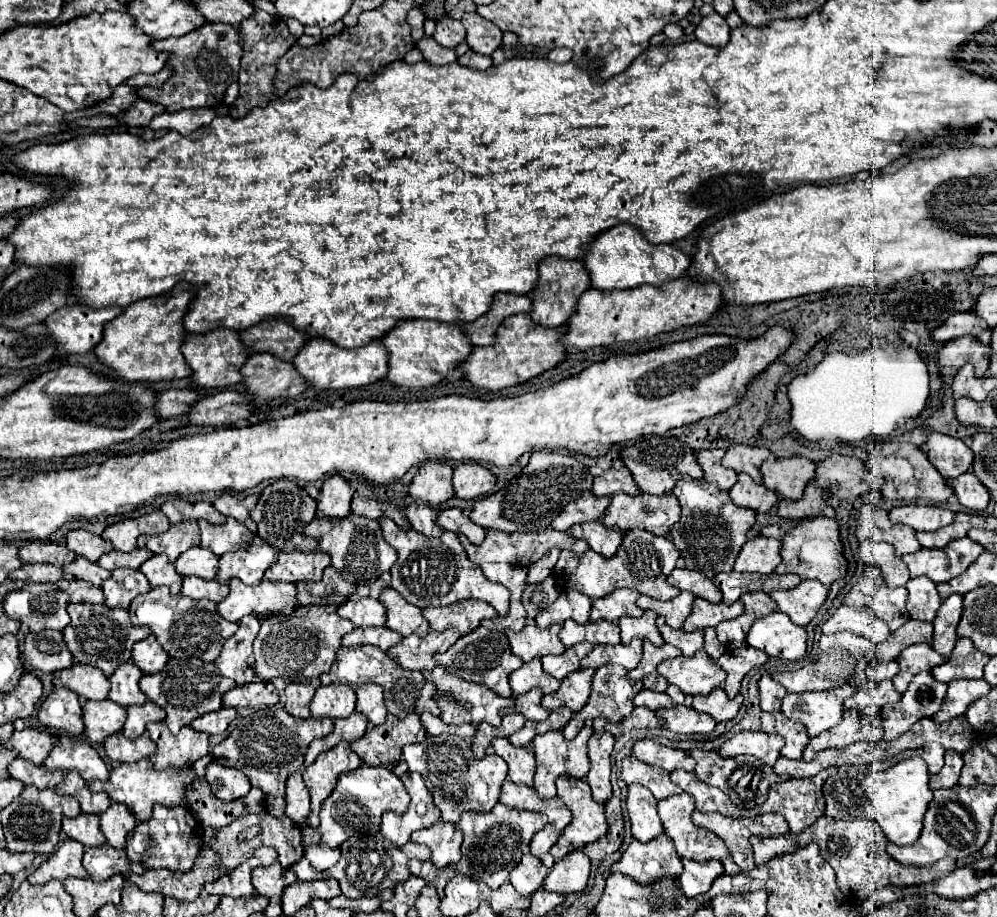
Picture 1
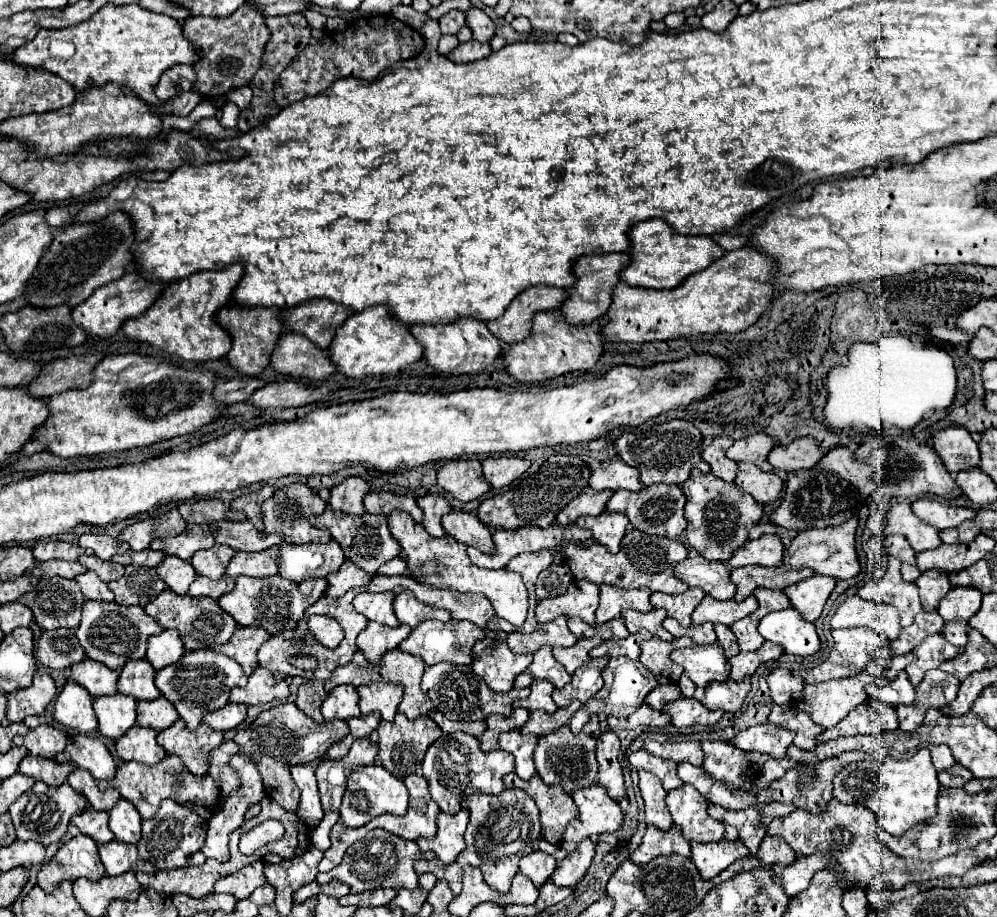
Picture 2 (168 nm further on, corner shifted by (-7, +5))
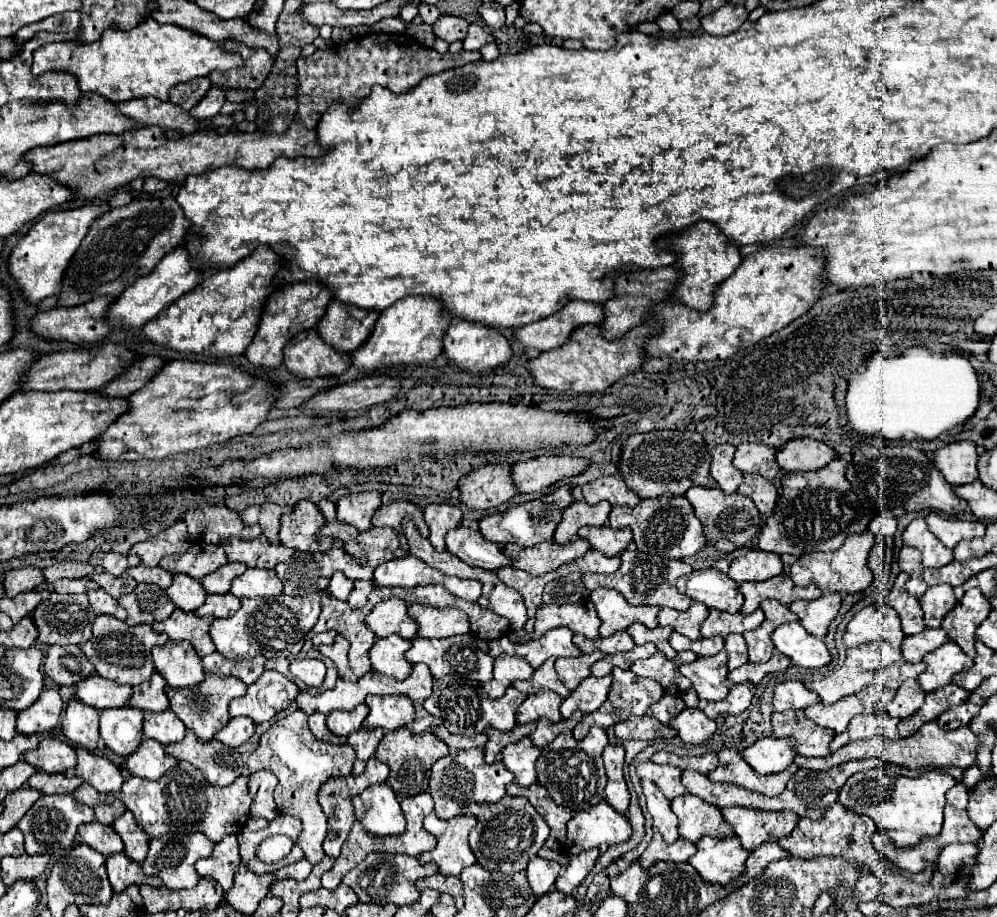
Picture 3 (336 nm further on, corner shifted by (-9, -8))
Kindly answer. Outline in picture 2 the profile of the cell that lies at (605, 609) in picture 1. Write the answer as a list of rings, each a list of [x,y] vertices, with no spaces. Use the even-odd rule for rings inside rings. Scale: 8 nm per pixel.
[[[600,584],[600,606],[596,610],[596,622],[604,624],[608,620],[620,618],[622,610],[634,608],[638,612],[650,612],[650,590],[620,590],[610,584]]]

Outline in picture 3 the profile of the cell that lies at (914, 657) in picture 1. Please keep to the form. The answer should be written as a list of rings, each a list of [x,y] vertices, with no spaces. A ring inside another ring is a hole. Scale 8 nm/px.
[[[952,641],[938,647],[936,651],[928,653],[924,657],[924,663],[928,667],[918,677],[918,683],[922,685],[922,689],[926,693],[932,689],[940,689],[940,687],[948,685],[952,681],[952,675],[956,675],[958,671],[970,669],[970,665],[974,665],[974,661]]]

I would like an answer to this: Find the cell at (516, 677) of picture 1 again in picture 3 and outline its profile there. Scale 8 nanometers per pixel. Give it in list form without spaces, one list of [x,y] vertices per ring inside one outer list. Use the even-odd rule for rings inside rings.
[[[550,657],[548,661],[544,661],[536,671],[534,671],[534,675],[530,677],[530,679],[526,679],[526,681],[514,681],[514,689],[518,689],[520,693],[524,693],[524,695],[532,695],[532,693],[536,693],[538,689],[552,689],[552,691],[556,691],[558,695],[562,695],[562,697],[568,697],[570,695],[570,691],[566,689],[566,685],[558,679],[558,675],[556,675],[556,671],[554,671],[554,661],[556,661],[556,657]]]

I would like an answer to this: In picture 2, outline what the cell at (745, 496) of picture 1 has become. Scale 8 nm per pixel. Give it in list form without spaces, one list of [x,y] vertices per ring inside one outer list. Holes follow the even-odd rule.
[[[750,462],[738,464],[738,476],[734,480],[746,494],[754,496],[756,502],[768,504],[778,500],[782,492],[782,480],[774,472],[762,472],[758,466]]]

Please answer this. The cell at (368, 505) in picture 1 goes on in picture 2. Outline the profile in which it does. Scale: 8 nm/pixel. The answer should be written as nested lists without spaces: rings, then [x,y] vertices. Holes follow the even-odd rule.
[[[368,492],[364,498],[366,512],[370,514],[390,514],[392,510],[406,510],[416,522],[422,522],[422,510],[416,504],[416,498],[410,494],[392,494],[392,492]]]

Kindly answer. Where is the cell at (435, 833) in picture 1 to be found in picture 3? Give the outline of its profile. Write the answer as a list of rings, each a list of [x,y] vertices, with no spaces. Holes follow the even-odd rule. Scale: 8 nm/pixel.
[[[434,813],[426,815],[426,819],[424,819],[424,829],[428,829],[428,831],[438,839],[438,845],[436,845],[434,851],[422,853],[418,859],[420,859],[422,863],[434,861],[434,863],[438,865],[438,869],[440,869],[442,875],[460,875],[460,871],[462,871],[464,867],[476,863],[476,857],[474,857],[474,853],[470,851],[470,845],[468,845],[468,833],[470,833],[470,829],[472,829],[474,825],[476,825],[476,821],[474,821],[472,815],[458,815],[458,817],[448,819],[448,821],[438,819]]]

